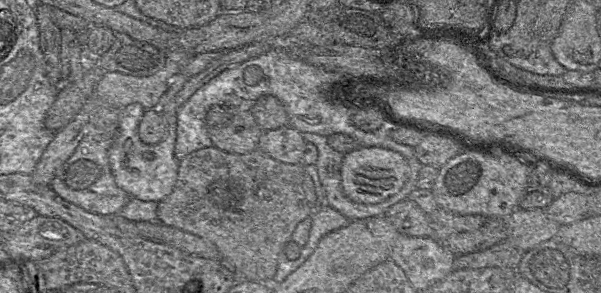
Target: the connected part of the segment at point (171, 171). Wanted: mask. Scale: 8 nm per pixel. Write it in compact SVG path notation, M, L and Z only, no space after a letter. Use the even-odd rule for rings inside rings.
M139 103L130 104L120 110L118 135L109 149L109 163L116 184L131 198L159 203L173 191L178 176L179 161L174 154L177 138L177 111L162 113L167 135L156 145L145 144L139 137L139 124L145 111Z

